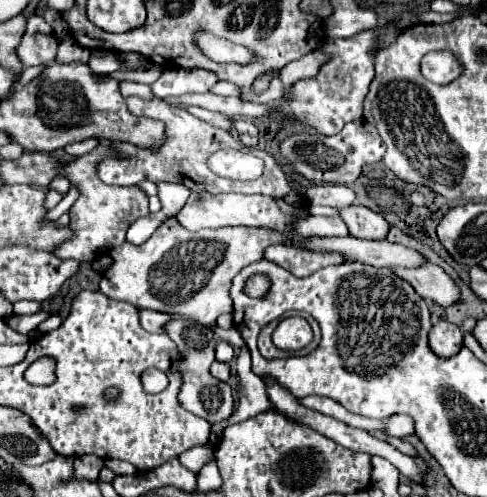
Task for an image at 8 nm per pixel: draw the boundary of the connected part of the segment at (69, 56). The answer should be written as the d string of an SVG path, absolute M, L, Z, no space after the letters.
M67 39L67 41L61 41L59 43L59 53L57 53L57 61L85 61L87 63L87 57L89 57L89 49L85 47L79 47L73 39Z

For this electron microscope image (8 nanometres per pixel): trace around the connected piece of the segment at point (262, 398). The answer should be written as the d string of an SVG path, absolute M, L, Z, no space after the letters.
M241 347L239 349L239 357L237 357L237 375L241 379L241 387L239 387L239 395L243 395L243 399L239 401L235 413L229 415L229 419L219 421L211 427L211 441L219 439L223 435L223 429L233 425L233 423L241 423L249 417L253 417L255 413L265 413L269 409L277 411L273 407L273 403L269 401L269 395L265 391L265 383L263 379L259 379L253 371L251 371L251 357L249 357L249 349Z

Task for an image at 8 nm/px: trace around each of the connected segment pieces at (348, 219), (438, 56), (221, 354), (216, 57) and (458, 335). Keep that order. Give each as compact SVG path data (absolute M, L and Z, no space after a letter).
M353 205L351 209L343 209L339 215L345 221L349 235L357 239L373 239L373 241L387 239L389 223L379 213L373 213L371 209L361 205Z
M431 51L421 59L421 71L429 81L447 85L463 73L463 65L451 51Z
M219 341L219 343L217 343L217 361L229 363L229 361L233 361L233 357L235 357L235 349L233 349L229 343Z
M207 31L195 33L193 35L193 43L199 49L207 49L205 55L217 63L237 63L237 65L247 65L251 61L255 61L255 53L249 47L243 45L235 45L227 39L215 37L215 35L207 35Z
M439 321L437 325L433 325L429 333L429 345L437 357L449 359L457 355L459 349L463 347L463 333L457 325L449 321Z

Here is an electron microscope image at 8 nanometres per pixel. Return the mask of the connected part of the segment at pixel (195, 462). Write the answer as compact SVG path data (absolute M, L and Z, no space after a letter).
M197 447L197 449L189 449L189 453L185 453L185 457L179 457L181 465L185 465L187 469L199 473L199 469L213 457L213 447Z

